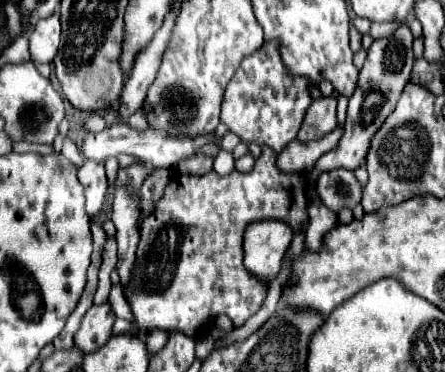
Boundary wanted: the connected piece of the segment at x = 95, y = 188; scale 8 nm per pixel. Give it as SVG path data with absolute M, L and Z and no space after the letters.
M85 161L83 167L79 167L79 181L85 187L87 213L89 217L93 217L101 209L107 193L107 177L105 177L103 163Z

